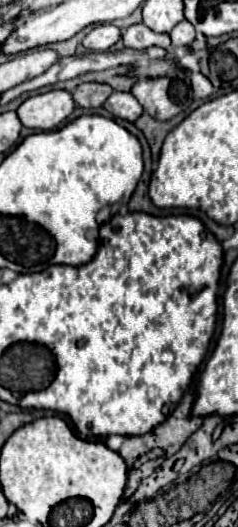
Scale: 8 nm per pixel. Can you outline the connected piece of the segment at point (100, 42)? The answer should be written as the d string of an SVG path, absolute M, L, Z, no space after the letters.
M97 25L95 29L91 29L85 39L83 39L83 47L87 51L107 51L111 49L117 41L121 39L121 29L115 25Z

